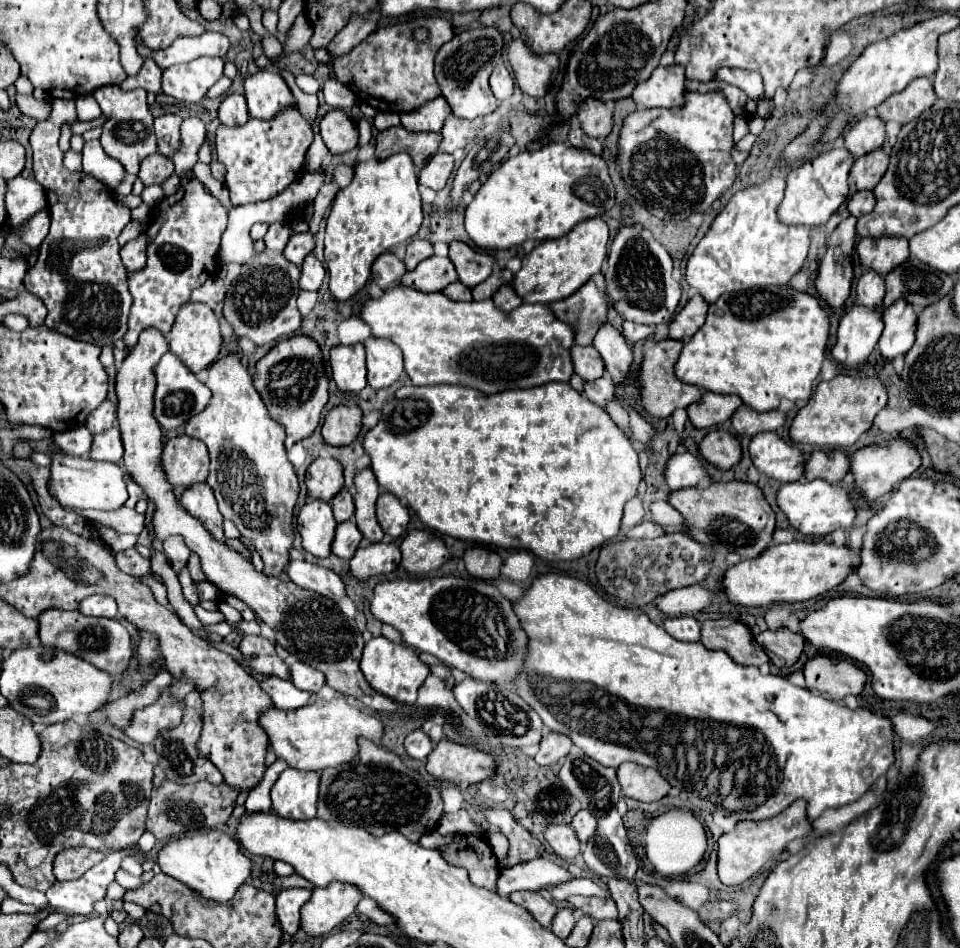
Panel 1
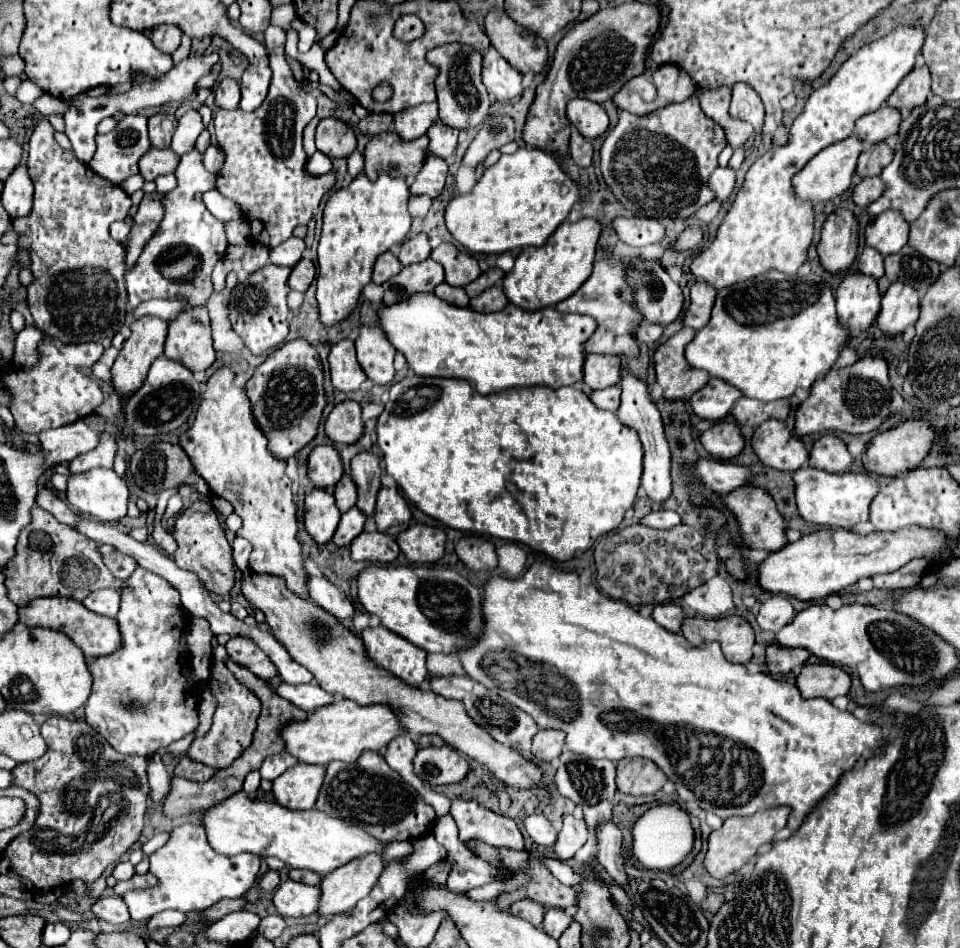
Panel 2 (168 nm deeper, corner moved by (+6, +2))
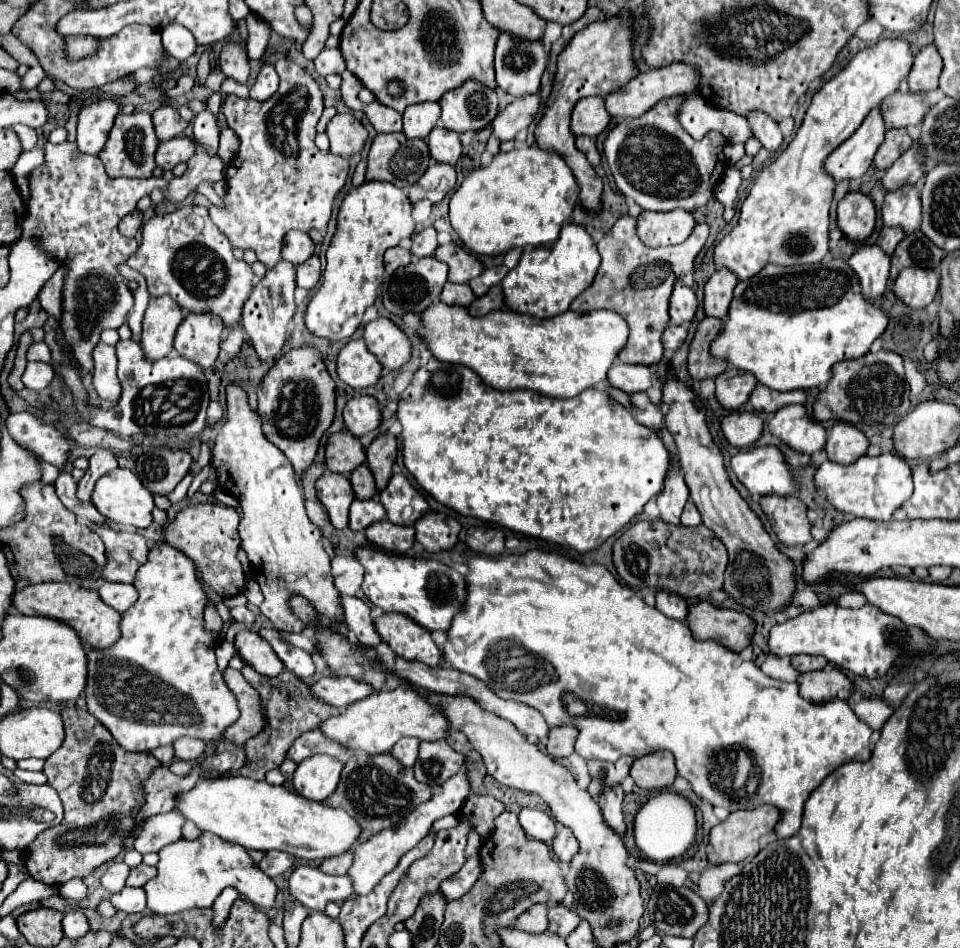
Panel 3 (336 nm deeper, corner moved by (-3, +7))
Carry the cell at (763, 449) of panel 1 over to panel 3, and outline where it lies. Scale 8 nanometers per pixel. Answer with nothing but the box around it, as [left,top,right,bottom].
[767,404,825,454]

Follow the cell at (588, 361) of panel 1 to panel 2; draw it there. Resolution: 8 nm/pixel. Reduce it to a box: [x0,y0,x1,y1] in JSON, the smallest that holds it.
[584,355,622,389]

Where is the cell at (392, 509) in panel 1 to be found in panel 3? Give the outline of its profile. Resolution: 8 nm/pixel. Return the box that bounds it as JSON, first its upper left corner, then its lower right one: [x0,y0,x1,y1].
[379,474,429,526]

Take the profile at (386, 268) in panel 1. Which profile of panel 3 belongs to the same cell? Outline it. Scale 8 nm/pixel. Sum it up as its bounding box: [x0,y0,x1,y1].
[385,246,411,274]

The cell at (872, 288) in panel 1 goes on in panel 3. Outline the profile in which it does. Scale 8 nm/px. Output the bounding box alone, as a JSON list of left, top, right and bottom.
[877,228,903,256]

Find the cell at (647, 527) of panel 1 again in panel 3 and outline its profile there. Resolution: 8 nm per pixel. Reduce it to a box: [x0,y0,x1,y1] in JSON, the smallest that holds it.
[681,500,701,526]

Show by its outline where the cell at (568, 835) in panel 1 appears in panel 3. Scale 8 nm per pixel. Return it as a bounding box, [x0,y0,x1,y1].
[519,808,557,844]

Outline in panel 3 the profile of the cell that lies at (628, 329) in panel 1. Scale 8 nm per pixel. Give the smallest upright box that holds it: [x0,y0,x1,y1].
[662,326,687,364]

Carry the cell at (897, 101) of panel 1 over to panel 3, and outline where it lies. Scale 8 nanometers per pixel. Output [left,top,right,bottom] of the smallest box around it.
[907,46,943,92]

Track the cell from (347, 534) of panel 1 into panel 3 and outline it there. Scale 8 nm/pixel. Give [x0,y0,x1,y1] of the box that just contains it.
[349,498,385,532]

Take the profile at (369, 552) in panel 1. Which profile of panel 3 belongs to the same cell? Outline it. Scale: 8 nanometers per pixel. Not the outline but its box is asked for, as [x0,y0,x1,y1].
[365,520,415,554]

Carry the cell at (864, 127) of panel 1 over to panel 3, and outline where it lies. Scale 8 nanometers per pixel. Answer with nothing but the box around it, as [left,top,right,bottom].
[881,92,929,128]

